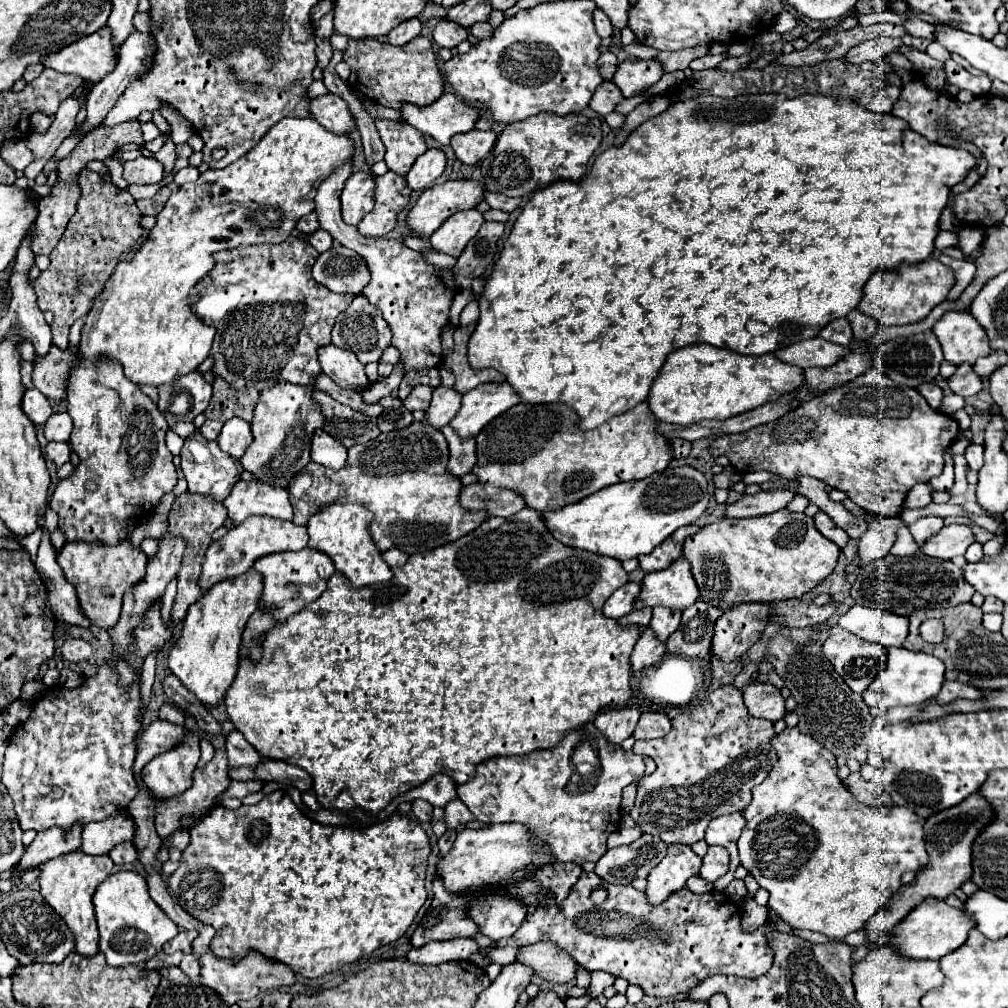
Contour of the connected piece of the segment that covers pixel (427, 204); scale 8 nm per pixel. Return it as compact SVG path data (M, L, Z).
M445 181L421 193L407 215L407 223L419 237L431 237L441 223L457 211L473 209L483 201L485 187L477 181Z

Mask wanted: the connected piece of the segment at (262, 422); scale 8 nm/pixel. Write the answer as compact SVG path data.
M277 383L275 387L261 391L255 405L255 417L251 421L251 431L255 439L241 457L243 469L255 473L259 481L287 487L297 471L303 471L305 465L311 461L311 437L315 429L321 429L325 425L321 407L313 403L311 393L311 387L297 387L293 383Z

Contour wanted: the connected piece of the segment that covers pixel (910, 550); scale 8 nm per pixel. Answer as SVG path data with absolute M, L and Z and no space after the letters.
M903 527L897 535L897 541L895 545L891 547L891 553L897 555L897 557L909 557L909 555L915 555L917 553L917 543L913 539L913 535L909 533L907 527Z

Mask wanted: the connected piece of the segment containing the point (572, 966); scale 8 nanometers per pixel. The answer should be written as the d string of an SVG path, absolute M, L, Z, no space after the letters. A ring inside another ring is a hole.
M535 943L521 949L519 961L529 965L535 975L549 983L569 983L575 977L577 963L555 943Z

